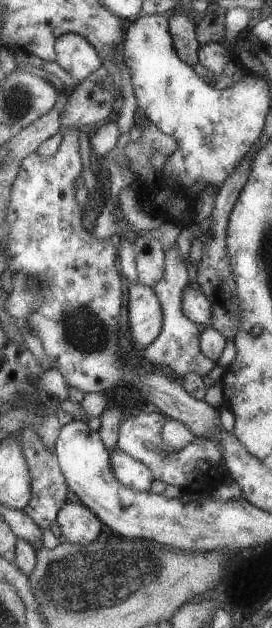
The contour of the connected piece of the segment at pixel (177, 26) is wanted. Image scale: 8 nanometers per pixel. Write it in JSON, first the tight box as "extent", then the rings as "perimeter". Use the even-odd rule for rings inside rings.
{"extent":[168,16,198,66],"perimeter":[[[173,16],[168,19],[169,31],[174,43],[175,52],[183,62],[195,66],[198,60],[198,39],[195,24],[187,16]]]}

